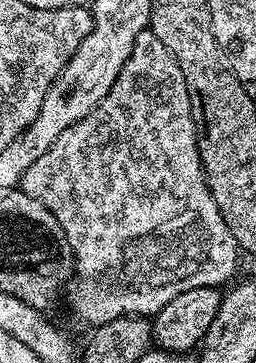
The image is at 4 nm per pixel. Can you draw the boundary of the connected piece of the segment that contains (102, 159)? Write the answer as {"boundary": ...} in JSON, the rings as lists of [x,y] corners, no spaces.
{"boundary":[[[148,29],[142,31],[140,37],[136,37],[136,45],[132,45],[132,53],[128,57],[128,61],[124,61],[124,69],[120,69],[120,77],[116,77],[116,85],[112,85],[112,89],[108,89],[108,97],[104,97],[104,101],[100,101],[98,108],[92,113],[88,113],[88,117],[84,117],[80,121],[76,121],[76,125],[64,129],[64,133],[60,133],[60,137],[56,137],[56,141],[48,149],[48,153],[44,153],[44,157],[36,157],[36,161],[32,161],[32,165],[28,165],[28,169],[22,174],[20,190],[22,190],[28,197],[40,201],[40,205],[44,205],[44,209],[48,209],[48,213],[52,213],[52,217],[56,217],[56,221],[60,221],[60,229],[64,229],[64,237],[70,246],[70,254],[74,256],[74,271],[76,272],[73,276],[72,282],[69,284],[69,287],[71,286],[70,311],[80,322],[87,323],[87,328],[93,329],[99,327],[108,321],[116,321],[125,315],[152,317],[157,311],[164,309],[164,305],[168,305],[168,301],[172,301],[172,297],[180,297],[180,293],[188,293],[188,289],[200,289],[201,287],[221,288],[223,286],[222,283],[227,282],[226,284],[229,284],[231,280],[235,278],[233,275],[234,270],[238,267],[240,248],[236,241],[236,237],[232,237],[232,229],[228,229],[228,225],[224,221],[224,217],[220,213],[216,201],[212,201],[212,193],[206,184],[206,174],[202,171],[202,158],[198,152],[198,134],[196,133],[194,118],[192,117],[192,105],[190,104],[190,98],[188,97],[188,85],[184,81],[184,73],[180,73],[180,65],[176,65],[176,57],[172,57],[168,45],[164,45],[164,41],[160,41],[160,37],[156,37]]]}

